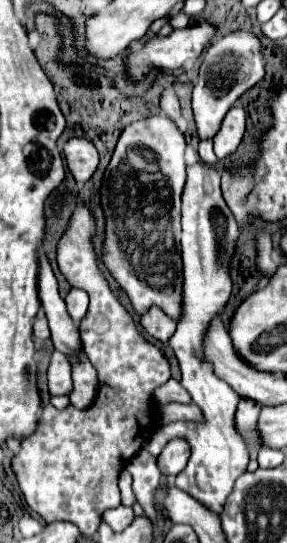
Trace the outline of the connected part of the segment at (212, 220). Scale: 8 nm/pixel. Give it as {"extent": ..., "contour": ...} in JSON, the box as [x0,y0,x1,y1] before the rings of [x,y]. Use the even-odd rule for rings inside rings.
{"extent":[146,162,248,514],"contour":[[[196,162],[188,168],[188,180],[182,194],[182,262],[184,262],[184,320],[180,320],[178,330],[170,338],[170,348],[174,350],[180,370],[182,384],[192,396],[192,402],[202,410],[204,422],[170,422],[158,428],[154,438],[150,438],[146,450],[154,456],[166,446],[170,438],[182,436],[188,438],[192,456],[188,466],[176,476],[174,484],[204,504],[210,512],[220,514],[228,494],[234,488],[234,482],[240,474],[247,471],[248,446],[240,432],[236,430],[236,406],[240,396],[216,374],[212,366],[202,358],[202,340],[208,322],[220,314],[226,306],[232,280],[228,276],[230,256],[234,254],[234,244],[238,238],[238,224],[230,208],[226,206],[220,192],[220,174]]]}

